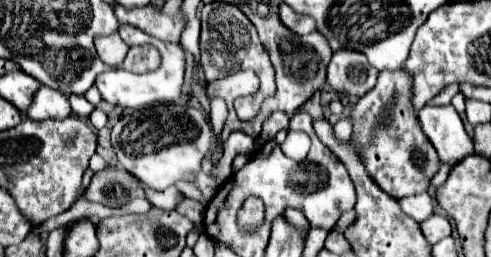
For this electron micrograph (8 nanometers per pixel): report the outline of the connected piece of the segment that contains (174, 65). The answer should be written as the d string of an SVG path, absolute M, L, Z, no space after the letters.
M121 25L119 27L119 35L127 45L145 45L145 43L153 43L153 47L159 49L161 53L161 65L163 69L155 69L143 75L137 73L129 73L123 69L111 68L97 76L95 86L98 88L103 101L111 103L111 105L119 105L119 107L127 107L127 109L145 109L151 107L155 103L173 103L179 101L183 91L183 75L185 75L185 51L177 45L177 43L165 43L159 41L155 37L145 35L143 31L131 27L131 25Z

